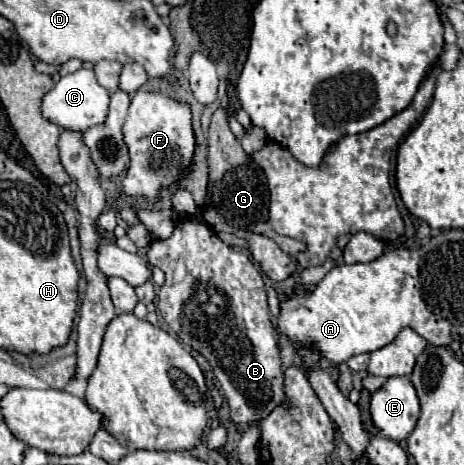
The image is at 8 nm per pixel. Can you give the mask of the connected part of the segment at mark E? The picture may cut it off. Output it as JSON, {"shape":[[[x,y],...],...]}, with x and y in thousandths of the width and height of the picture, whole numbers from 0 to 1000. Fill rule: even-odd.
{"shape":[[[841,811],[815,845],[802,845],[797,892],[806,914],[849,948],[879,944],[892,927],[905,871],[897,837],[879,811]]]}

